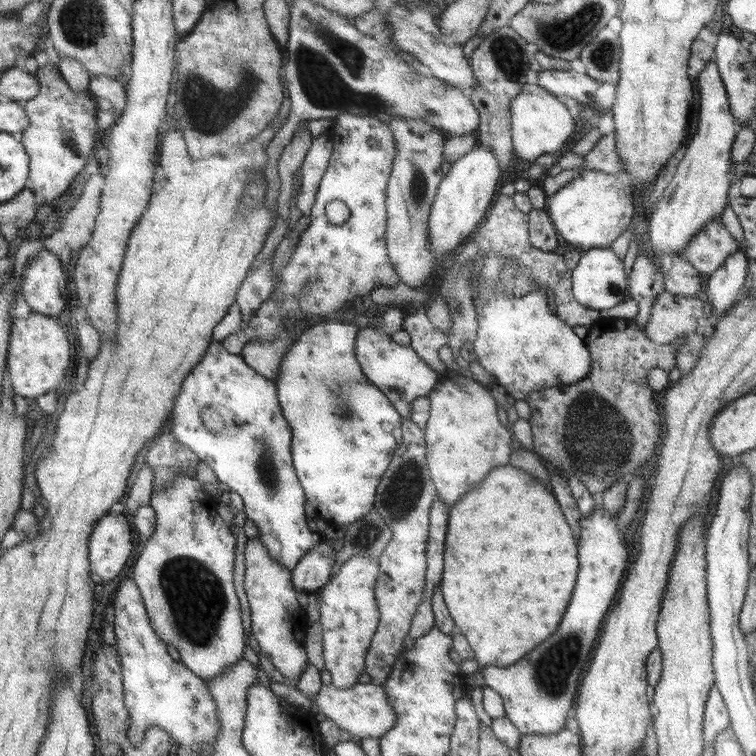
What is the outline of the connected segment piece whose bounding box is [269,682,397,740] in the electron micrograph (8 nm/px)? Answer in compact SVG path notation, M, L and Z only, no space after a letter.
M271 682L269 684L281 698L289 700L291 704L295 704L295 708L301 708L305 712L311 712L313 708L317 708L317 712L325 714L327 720L331 720L333 724L337 724L341 730L345 732L351 732L353 738L359 738L359 740L381 740L383 736L387 736L387 732L391 732L391 728L395 728L397 724L397 714L395 714L395 708L391 706L391 700L389 700L389 694L387 694L387 688L385 684L355 684L353 688L339 688L335 684L331 686L325 686L315 698L307 696L297 684L293 682Z

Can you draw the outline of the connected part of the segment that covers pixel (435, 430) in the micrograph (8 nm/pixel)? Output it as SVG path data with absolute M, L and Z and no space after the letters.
M443 376L443 384L435 386L431 398L431 420L427 428L427 446L433 478L439 488L439 498L453 508L467 492L495 468L511 464L513 430L503 426L497 408L499 402L481 382L469 376Z

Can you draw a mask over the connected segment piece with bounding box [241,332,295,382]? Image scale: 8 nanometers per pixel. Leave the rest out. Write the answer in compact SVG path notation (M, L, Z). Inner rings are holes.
M281 332L275 342L251 342L245 344L241 356L247 360L247 366L253 368L259 376L269 380L279 380L281 364L295 344L291 332Z

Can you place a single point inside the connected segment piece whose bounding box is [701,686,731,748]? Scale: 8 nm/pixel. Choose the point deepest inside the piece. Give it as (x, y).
(715, 718)

